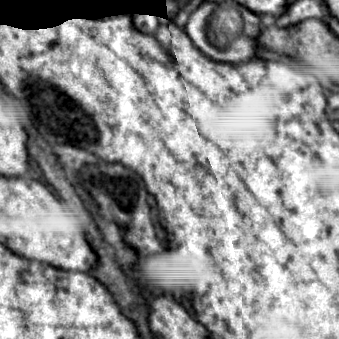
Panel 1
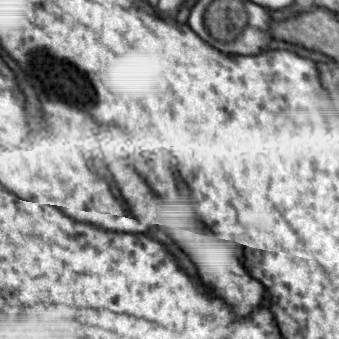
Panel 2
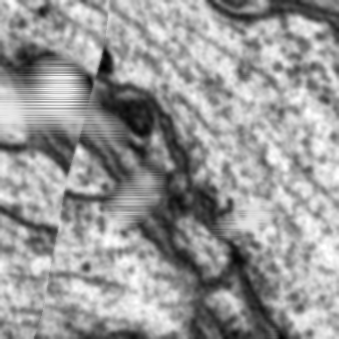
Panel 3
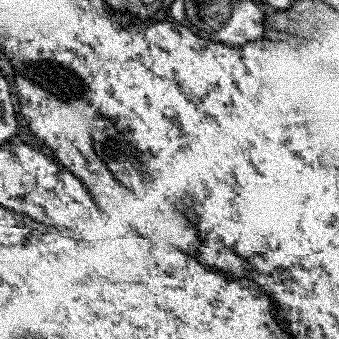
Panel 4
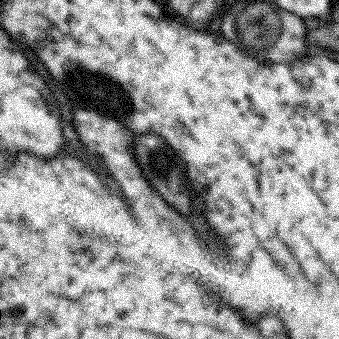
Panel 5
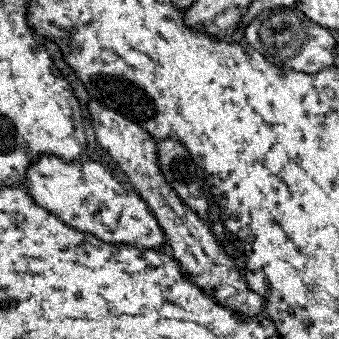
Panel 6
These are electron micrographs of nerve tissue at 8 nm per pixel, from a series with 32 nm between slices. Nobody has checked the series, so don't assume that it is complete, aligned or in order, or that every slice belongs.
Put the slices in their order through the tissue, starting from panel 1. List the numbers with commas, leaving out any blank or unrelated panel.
1, 3, 2, 5, 6, 4

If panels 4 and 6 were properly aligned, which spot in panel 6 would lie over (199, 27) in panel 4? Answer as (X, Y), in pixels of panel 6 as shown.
(273, 53)

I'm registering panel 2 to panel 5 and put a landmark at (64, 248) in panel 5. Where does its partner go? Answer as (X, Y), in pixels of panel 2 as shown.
(58, 233)

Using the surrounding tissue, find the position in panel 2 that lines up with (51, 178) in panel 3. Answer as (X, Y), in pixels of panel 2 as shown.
(66, 164)

